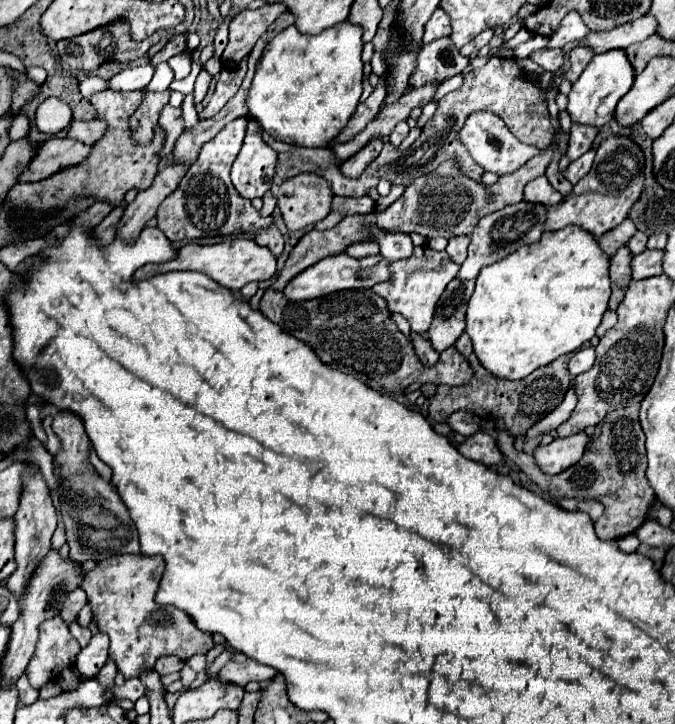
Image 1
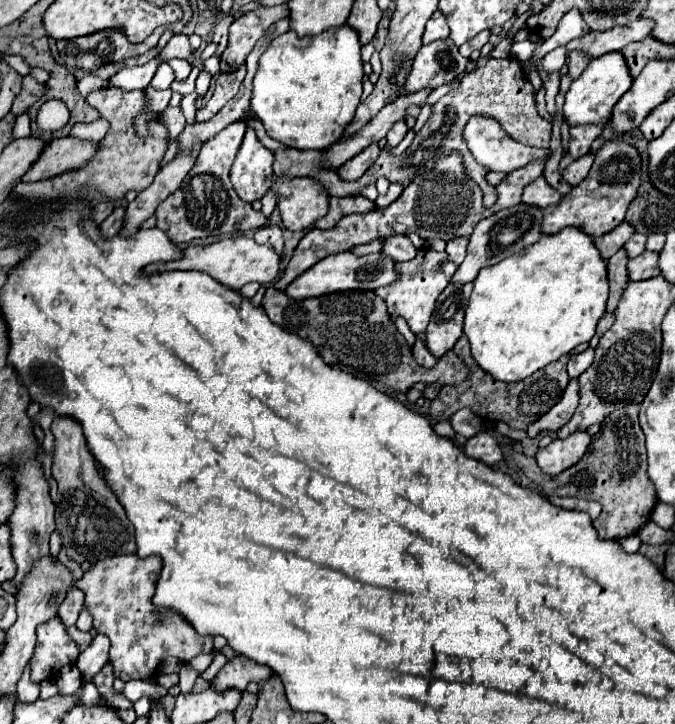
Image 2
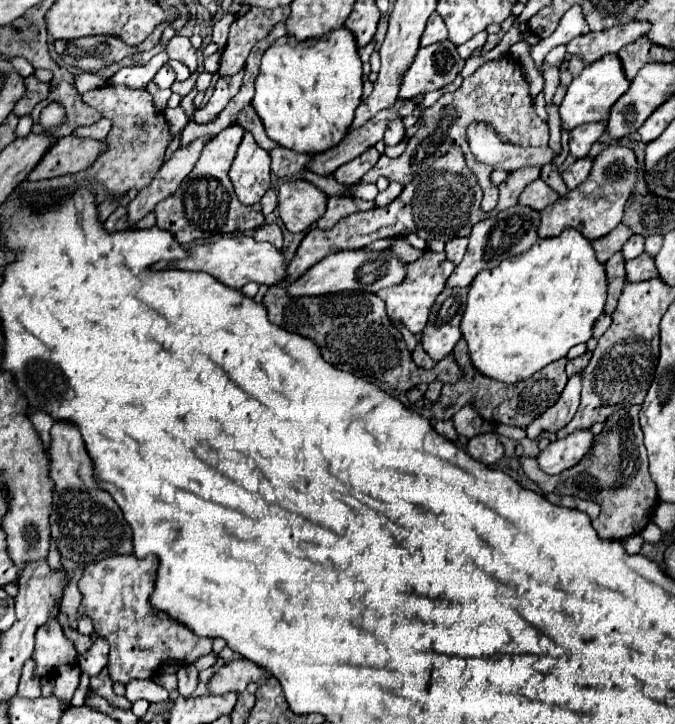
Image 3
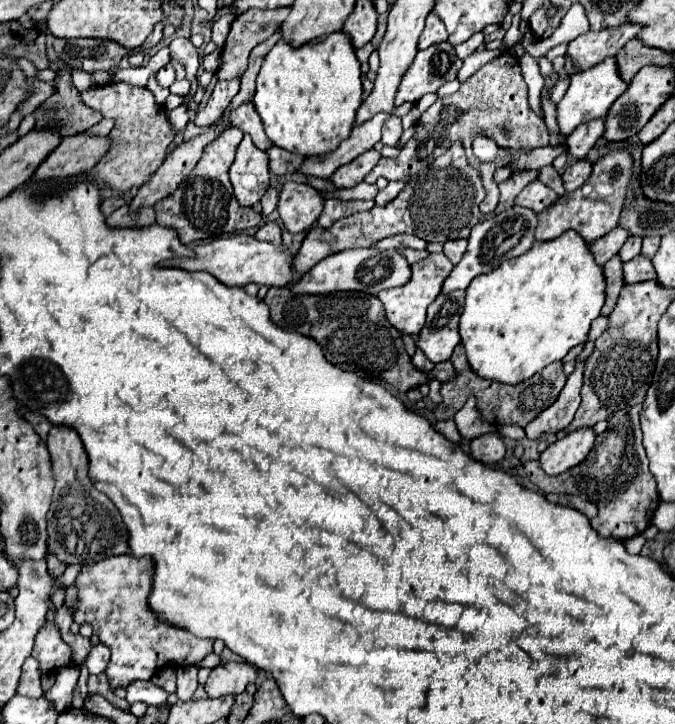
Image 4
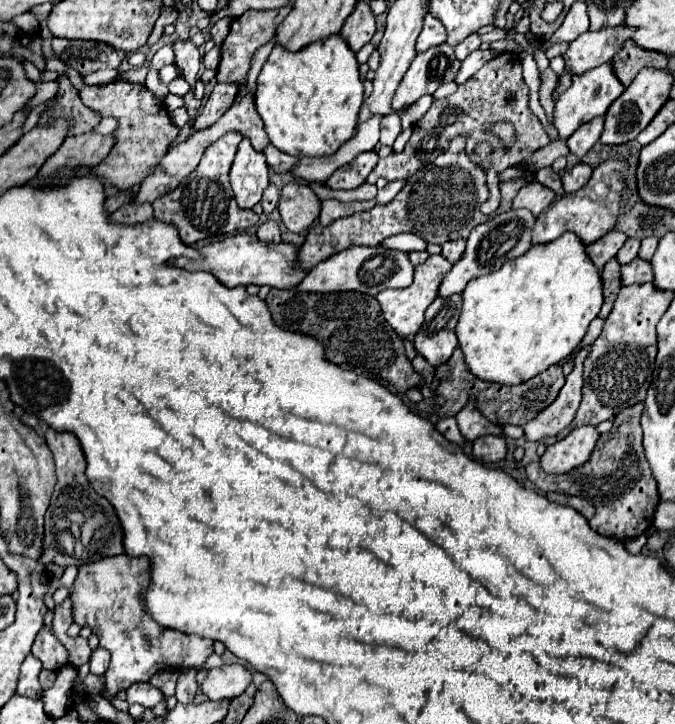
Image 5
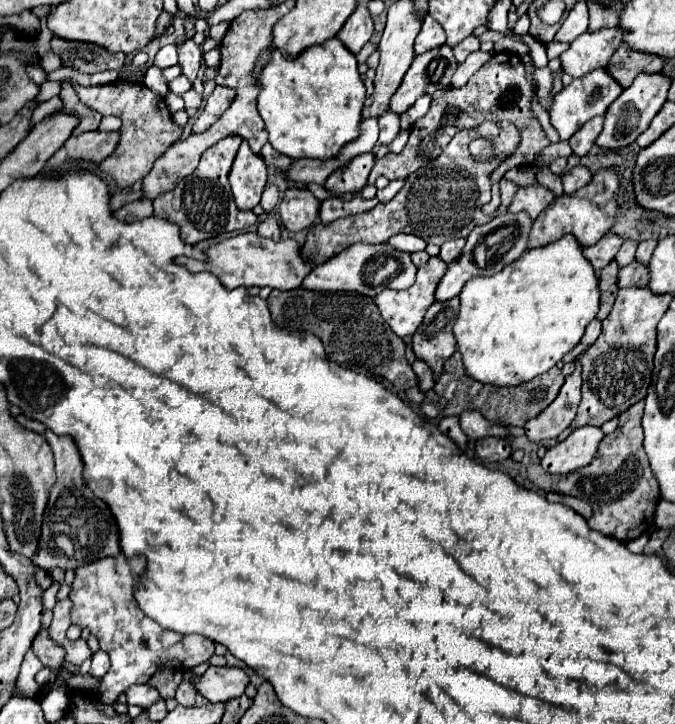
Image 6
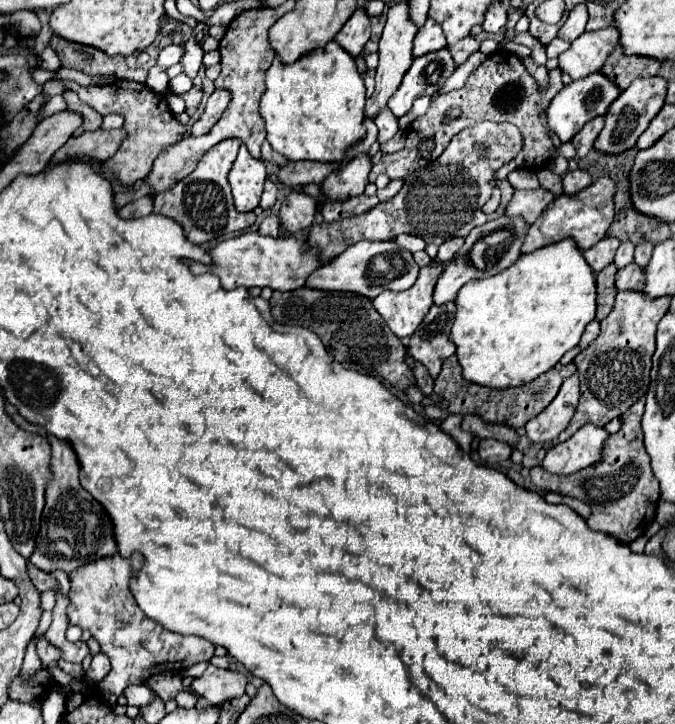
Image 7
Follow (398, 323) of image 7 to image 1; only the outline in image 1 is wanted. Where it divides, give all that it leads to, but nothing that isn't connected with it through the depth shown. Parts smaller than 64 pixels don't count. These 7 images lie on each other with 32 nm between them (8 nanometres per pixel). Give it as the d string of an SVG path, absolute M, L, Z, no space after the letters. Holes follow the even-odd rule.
M418 246L414 250L412 258L392 262L390 268L392 268L392 280L384 282L384 284L378 284L372 290L388 302L388 310L392 314L398 312L398 314L402 314L410 322L412 332L424 336L428 324L432 322L432 312L436 308L436 300L440 298L440 294L444 292L448 282L456 276L460 266L454 264L452 260L448 260L446 252L436 252L432 248Z

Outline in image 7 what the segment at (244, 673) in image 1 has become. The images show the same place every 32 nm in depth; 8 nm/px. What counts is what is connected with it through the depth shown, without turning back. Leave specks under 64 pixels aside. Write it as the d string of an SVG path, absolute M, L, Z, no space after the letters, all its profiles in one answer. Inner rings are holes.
M210 664L200 678L192 680L192 688L196 694L204 696L208 702L220 704L224 700L244 694L246 676L242 676L240 672L222 670Z

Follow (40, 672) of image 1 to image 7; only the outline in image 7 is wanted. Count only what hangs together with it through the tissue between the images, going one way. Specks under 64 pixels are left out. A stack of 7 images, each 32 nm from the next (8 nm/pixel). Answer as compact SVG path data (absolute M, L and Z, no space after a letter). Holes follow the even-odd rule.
M38 638L38 656L42 660L42 664L46 666L56 666L56 660L60 660L60 652L56 652L56 648L52 648L48 642L44 642L44 638Z

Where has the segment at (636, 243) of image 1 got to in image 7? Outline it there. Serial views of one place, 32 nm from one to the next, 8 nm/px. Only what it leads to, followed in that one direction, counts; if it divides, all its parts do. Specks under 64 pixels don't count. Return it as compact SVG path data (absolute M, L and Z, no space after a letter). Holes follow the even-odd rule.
M622 242L620 248L616 250L616 256L614 256L614 264L616 268L624 268L628 264L632 264L632 252L634 252L634 244L632 242Z

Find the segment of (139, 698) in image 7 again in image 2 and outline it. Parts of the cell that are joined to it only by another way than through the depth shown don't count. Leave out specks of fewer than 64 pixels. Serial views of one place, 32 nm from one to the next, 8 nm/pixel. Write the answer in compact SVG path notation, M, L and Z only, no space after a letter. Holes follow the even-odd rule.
M132 680L132 682L126 682L124 686L124 696L130 700L130 702L136 702L138 698L164 698L168 692L162 688L162 686L156 686L156 684L150 684L148 680Z

